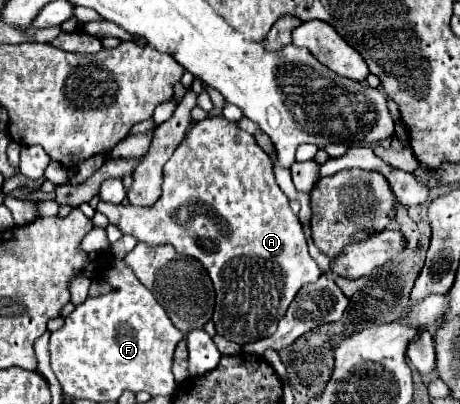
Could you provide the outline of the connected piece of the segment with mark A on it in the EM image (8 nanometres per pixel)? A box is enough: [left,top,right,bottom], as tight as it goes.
[98,115,322,345]

